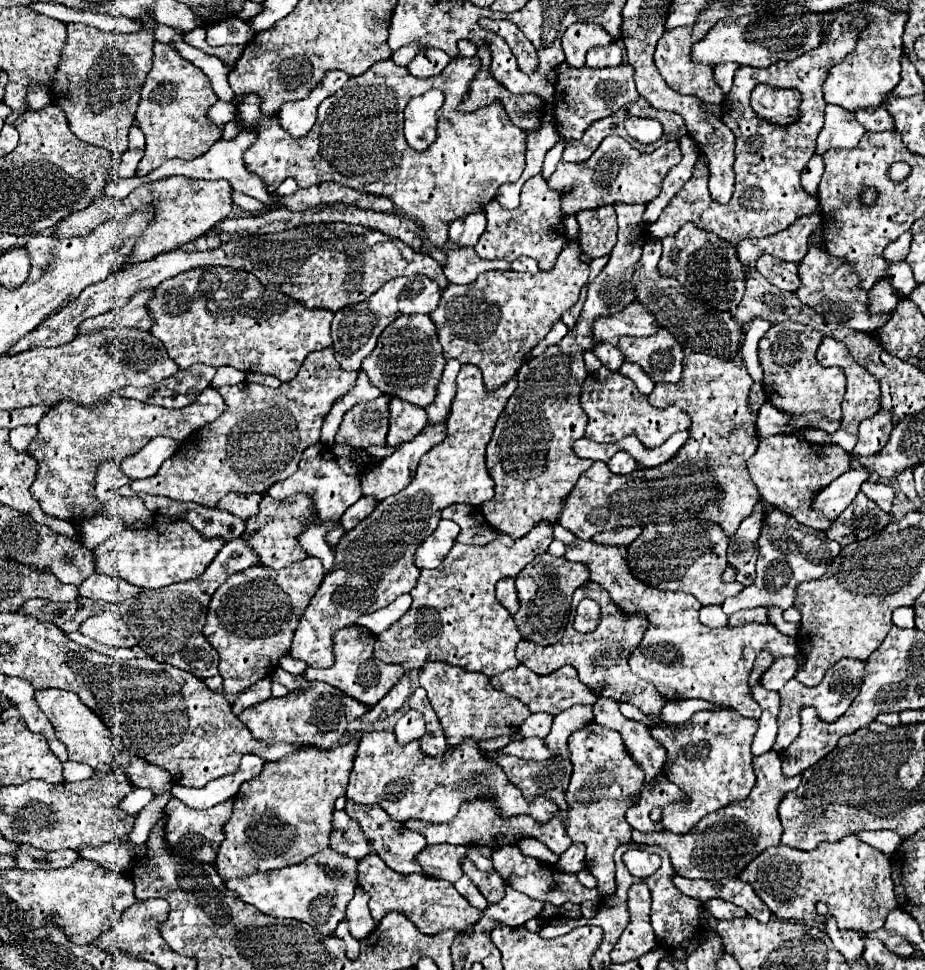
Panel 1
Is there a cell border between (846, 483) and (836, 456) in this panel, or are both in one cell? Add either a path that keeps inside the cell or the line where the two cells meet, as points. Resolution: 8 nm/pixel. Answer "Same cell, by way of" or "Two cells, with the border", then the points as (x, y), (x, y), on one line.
Two cells, with the border (814, 506), (816, 495), (821, 490), (828, 488), (831, 482), (836, 480), (841, 474), (852, 469), (854, 464)

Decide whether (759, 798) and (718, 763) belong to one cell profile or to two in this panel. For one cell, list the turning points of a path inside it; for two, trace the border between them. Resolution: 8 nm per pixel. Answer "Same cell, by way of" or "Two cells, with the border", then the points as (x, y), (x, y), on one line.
Two cells, with the border (701, 820), (701, 818), (721, 810), (721, 808), (725, 808), (726, 805), (740, 802), (749, 797), (756, 782), (755, 771), (752, 765), (754, 757)

